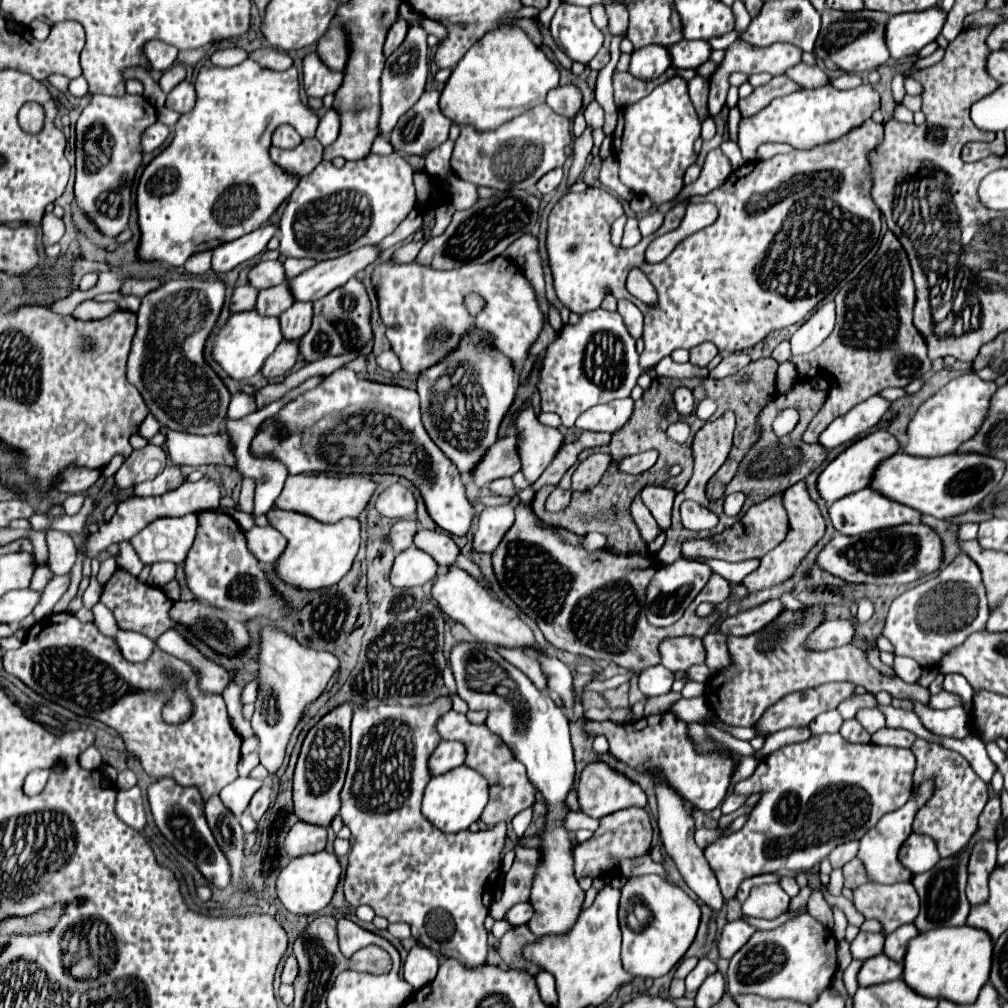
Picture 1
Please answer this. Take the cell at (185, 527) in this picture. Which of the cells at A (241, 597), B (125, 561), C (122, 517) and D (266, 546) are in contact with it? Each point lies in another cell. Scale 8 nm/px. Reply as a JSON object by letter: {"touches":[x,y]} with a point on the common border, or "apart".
{"A":{"touches":[194,538]},"B":{"touches":[137,553]},"C":{"touches":[162,517]},"D":"apart"}

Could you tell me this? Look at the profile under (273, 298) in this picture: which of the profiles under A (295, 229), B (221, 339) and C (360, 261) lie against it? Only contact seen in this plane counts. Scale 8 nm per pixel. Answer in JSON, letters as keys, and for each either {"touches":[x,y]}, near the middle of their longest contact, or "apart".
{"A":"apart","B":{"touches":[264,315]},"C":{"touches":[290,291]}}

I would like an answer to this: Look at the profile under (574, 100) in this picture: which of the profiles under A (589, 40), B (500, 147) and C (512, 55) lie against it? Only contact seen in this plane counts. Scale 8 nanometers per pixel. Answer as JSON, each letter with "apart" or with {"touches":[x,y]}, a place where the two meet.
{"A":"apart","B":{"touches":[556,111]},"C":{"touches":[548,91]}}

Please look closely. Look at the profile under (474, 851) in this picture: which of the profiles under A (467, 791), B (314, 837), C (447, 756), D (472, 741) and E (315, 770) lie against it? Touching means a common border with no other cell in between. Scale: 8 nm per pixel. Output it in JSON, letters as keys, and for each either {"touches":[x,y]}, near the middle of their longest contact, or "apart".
{"A":{"touches":[421,810]},"B":"apart","C":{"touches":[428,759]},"D":{"touches":[437,720]},"E":{"touches":[348,763]}}

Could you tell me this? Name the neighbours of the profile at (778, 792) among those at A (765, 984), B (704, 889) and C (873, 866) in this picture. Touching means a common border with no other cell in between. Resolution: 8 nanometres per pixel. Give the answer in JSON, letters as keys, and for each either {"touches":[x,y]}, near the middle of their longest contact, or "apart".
{"A":{"touches":[818,921]},"B":{"touches":[714,874]},"C":{"touches":[887,813]}}

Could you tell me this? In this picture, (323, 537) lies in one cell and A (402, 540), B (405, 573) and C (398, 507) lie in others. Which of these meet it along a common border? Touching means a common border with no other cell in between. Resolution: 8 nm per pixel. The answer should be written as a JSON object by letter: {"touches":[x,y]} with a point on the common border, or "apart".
{"A":"apart","B":"apart","C":"apart"}

